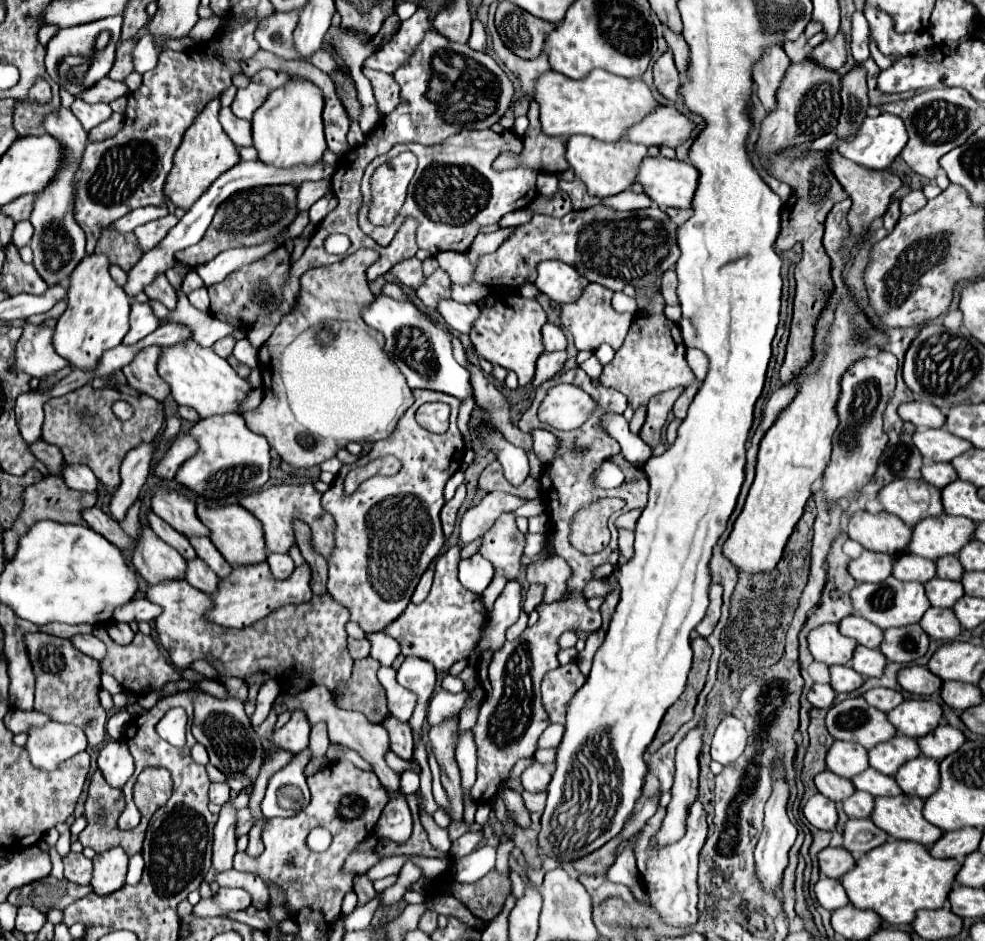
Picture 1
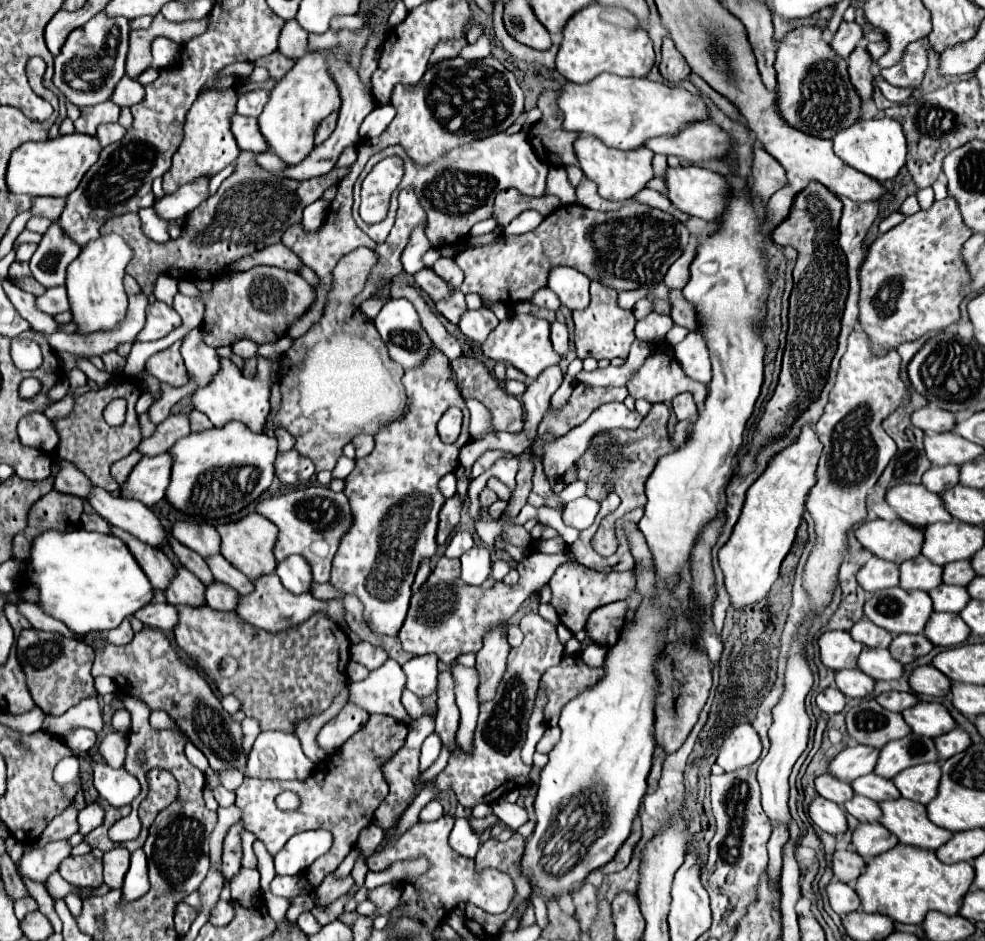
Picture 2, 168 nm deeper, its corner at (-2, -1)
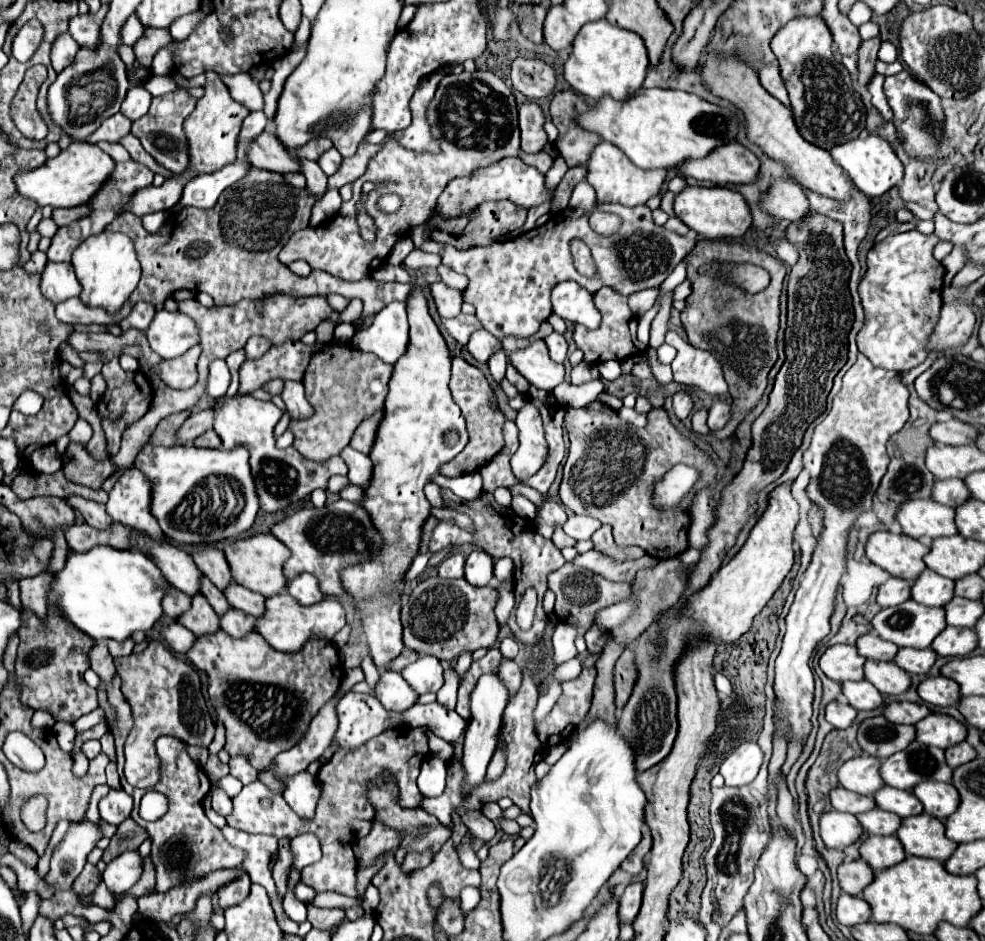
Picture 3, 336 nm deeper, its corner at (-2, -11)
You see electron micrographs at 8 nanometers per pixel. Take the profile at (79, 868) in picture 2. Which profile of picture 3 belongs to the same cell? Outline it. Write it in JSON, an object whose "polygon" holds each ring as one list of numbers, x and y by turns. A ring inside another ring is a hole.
{"polygon":[[86,864,84,870,80,872,80,876,74,880,72,884,72,890,78,894,78,896,88,896,96,890,96,886,102,882,102,874,98,872,98,868,94,864]]}

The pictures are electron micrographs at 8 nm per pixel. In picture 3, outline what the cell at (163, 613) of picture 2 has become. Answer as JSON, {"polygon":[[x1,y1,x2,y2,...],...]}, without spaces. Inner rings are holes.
{"polygon":[[170,622,170,624,162,626,160,634,162,634,162,638,170,644,170,648,172,648,174,652,178,652,178,654,188,652,190,646,192,646,194,640,196,640,196,636,194,636,188,628,184,628,182,624,178,624,178,622]]}

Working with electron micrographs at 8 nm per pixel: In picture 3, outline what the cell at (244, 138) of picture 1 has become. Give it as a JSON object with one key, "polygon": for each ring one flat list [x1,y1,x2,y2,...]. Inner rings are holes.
{"polygon":[[264,130,248,144,246,156,250,164,256,168,264,168,280,174,298,172,298,164,294,164,294,160,286,156,286,148,282,148,282,144,278,144,278,140,274,140,274,134,268,130]]}

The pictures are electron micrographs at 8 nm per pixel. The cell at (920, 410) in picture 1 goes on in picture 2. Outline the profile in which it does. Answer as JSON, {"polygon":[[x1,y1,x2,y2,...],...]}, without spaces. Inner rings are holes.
{"polygon":[[924,406,912,414,912,424,924,432,950,432,954,430,956,420,948,410]]}

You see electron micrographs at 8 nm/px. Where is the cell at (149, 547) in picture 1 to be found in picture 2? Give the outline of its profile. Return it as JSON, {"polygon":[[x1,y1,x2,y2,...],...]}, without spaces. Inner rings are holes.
{"polygon":[[180,566,178,574,174,576,174,580,170,582,170,586,164,594,172,606,178,606,178,604,204,606,206,604,204,592,206,592,206,586,190,570]]}

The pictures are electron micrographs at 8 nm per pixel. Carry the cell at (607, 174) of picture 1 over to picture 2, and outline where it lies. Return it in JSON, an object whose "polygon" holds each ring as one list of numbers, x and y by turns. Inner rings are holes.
{"polygon":[[582,134,576,140,574,148,578,154,580,168,584,170,584,176,590,178,598,186,598,194,606,200,628,200,628,198,636,196,642,188,646,188,646,184,654,178,654,172,652,172,654,152,648,148,622,152,618,148,606,146,600,138,586,136,586,134]]}

